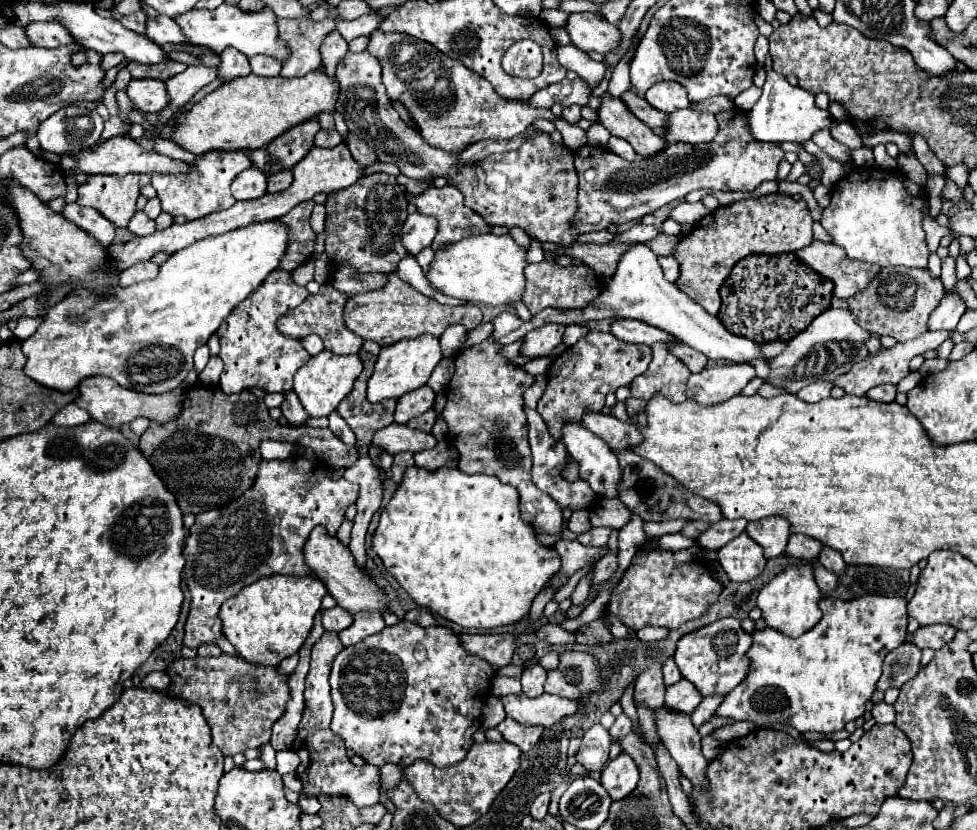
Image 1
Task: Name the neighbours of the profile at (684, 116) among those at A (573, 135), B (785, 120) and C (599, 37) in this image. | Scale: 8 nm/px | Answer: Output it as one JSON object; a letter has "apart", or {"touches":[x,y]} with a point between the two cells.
{"A":"apart","B":"apart","C":"apart"}

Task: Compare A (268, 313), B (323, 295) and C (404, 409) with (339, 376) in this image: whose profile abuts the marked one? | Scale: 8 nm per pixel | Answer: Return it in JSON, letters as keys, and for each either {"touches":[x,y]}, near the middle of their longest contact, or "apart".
{"A":{"touches":[298,369]},"B":{"touches":[339,354]},"C":"apart"}

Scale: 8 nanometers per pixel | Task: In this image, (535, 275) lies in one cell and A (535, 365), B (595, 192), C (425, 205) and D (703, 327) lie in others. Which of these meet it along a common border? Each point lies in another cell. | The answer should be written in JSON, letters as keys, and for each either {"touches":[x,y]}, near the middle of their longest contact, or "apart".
{"A":"apart","B":"apart","C":"apart","D":{"touches":[573,309]}}

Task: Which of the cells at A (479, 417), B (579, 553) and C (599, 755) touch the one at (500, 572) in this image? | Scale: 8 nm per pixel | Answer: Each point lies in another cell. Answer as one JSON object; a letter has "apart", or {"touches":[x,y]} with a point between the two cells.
{"A":{"touches":[504,483]},"B":{"touches":[560,564]},"C":"apart"}

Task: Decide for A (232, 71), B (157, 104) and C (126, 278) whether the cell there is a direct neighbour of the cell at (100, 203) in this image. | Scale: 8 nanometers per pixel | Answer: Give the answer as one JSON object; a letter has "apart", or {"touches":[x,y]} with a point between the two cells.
{"A":"apart","B":"apart","C":"apart"}

